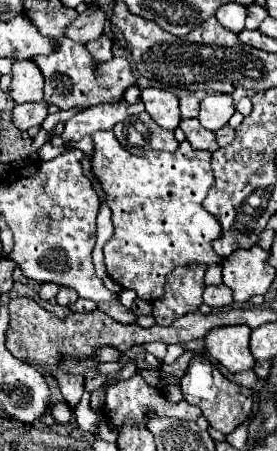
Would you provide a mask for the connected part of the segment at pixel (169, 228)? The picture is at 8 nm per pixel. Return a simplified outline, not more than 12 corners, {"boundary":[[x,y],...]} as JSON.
{"boundary":[[94,132],[114,236],[104,264],[140,300],[212,250],[210,152],[134,156]]}

